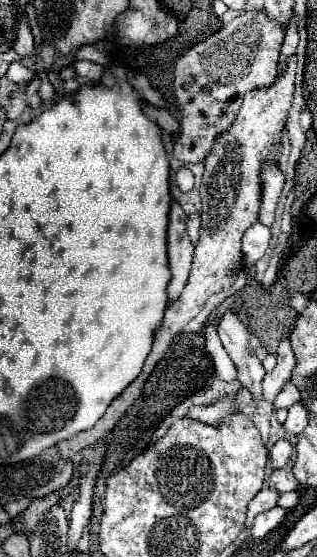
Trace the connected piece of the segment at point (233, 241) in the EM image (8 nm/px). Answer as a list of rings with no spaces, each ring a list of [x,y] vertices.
[[[293,56],[287,72],[281,78],[277,78],[273,82],[273,86],[269,86],[265,90],[253,90],[251,94],[247,94],[243,98],[243,106],[239,110],[235,124],[231,126],[231,130],[227,130],[223,136],[219,136],[219,140],[215,142],[215,148],[207,154],[205,174],[203,174],[203,182],[199,188],[201,202],[203,202],[201,232],[199,232],[199,240],[195,246],[191,274],[189,274],[189,280],[183,288],[183,294],[175,302],[169,304],[169,308],[165,312],[163,326],[155,334],[151,356],[145,360],[141,374],[123,391],[123,394],[111,402],[107,412],[99,418],[99,422],[91,430],[79,432],[77,436],[57,444],[61,456],[73,458],[83,448],[89,448],[95,442],[95,438],[105,436],[117,424],[117,420],[127,412],[127,408],[139,398],[145,380],[153,372],[155,364],[171,348],[173,338],[179,334],[179,330],[183,330],[187,326],[187,322],[191,322],[201,312],[201,308],[205,306],[209,296],[231,288],[233,282],[237,280],[237,274],[243,270],[241,236],[249,226],[253,226],[257,222],[257,212],[259,212],[259,204],[261,204],[261,180],[259,180],[261,160],[277,162],[277,158],[279,158],[279,150],[281,150],[279,138],[281,138],[281,132],[285,128],[289,108],[293,104],[295,62],[297,62],[297,58]]]

